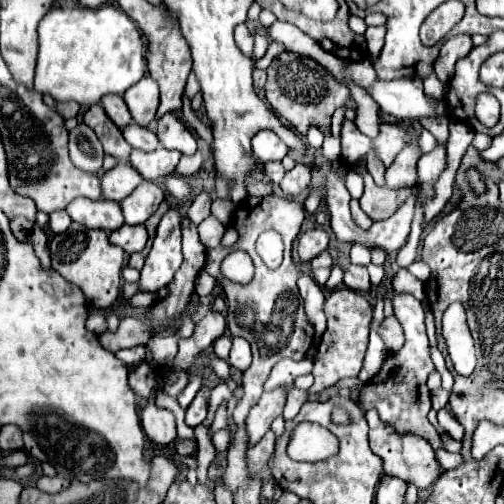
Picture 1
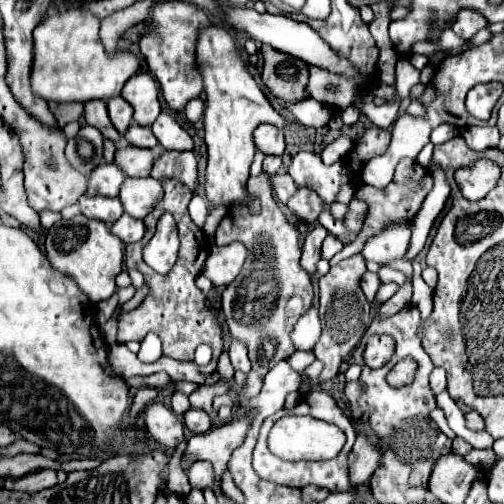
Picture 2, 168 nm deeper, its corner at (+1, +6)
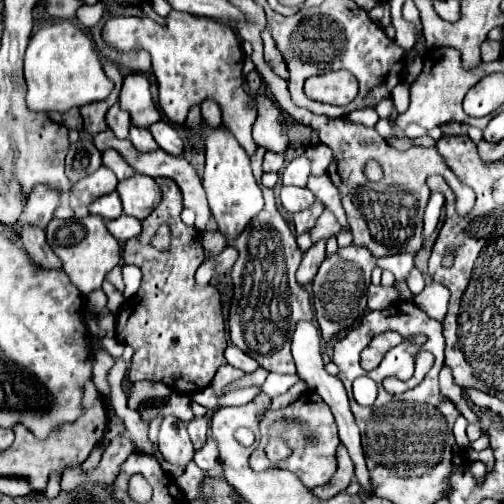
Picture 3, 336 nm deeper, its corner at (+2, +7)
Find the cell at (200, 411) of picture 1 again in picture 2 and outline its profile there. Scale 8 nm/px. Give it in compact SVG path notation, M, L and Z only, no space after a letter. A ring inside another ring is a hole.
M190 409L184 413L184 425L190 433L206 433L212 429L212 419L202 409Z

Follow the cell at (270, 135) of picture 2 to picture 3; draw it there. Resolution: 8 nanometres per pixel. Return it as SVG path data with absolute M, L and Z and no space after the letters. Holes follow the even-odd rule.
M257 96L257 106L259 106L259 116L257 122L253 124L253 140L257 142L257 146L265 150L279 154L285 152L287 132L279 106L267 96Z

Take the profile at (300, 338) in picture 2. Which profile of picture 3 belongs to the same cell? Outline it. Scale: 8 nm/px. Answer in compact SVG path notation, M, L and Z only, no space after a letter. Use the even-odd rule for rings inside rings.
M311 320L311 322L299 322L295 332L293 332L293 340L291 340L291 354L295 358L295 366L297 366L297 376L301 380L307 382L307 386L317 392L331 408L333 416L335 416L335 422L337 422L337 428L339 428L339 438L341 442L345 444L345 448L349 450L349 456L353 458L355 462L355 478L357 482L367 490L371 492L371 482L369 482L369 472L367 472L367 466L365 466L365 458L363 458L363 448L361 448L361 438L359 438L359 428L355 424L355 418L349 410L349 398L347 398L347 392L345 392L345 386L341 384L341 380L337 376L331 376L327 374L325 370L325 362L321 358L321 334L319 334L319 328L317 324Z

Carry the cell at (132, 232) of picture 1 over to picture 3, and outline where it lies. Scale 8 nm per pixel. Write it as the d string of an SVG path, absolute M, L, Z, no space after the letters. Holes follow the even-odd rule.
M123 214L123 216L107 222L107 228L109 228L109 232L111 232L119 242L125 242L125 240L129 240L129 238L139 236L139 232L141 232L141 220Z

